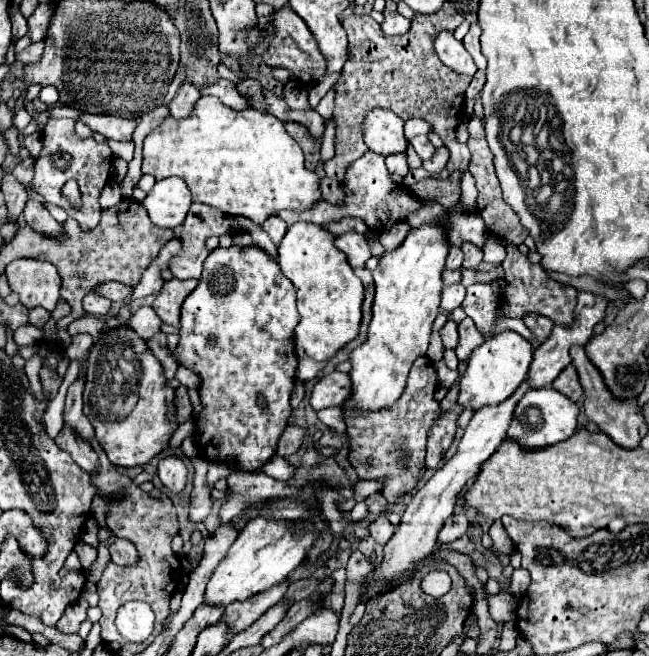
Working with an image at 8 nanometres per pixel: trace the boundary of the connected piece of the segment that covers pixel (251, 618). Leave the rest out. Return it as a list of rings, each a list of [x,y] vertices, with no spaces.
[[[285,580],[285,582],[281,582],[281,584],[273,586],[273,588],[269,588],[265,592],[261,592],[257,596],[251,596],[249,600],[243,600],[243,602],[237,600],[235,604],[229,604],[225,608],[223,620],[231,626],[231,636],[237,634],[239,630],[249,628],[269,606],[277,604],[285,596],[287,588],[289,588],[289,580]]]

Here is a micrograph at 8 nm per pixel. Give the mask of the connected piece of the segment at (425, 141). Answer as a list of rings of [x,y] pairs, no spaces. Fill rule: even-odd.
[[[425,134],[411,138],[411,144],[413,144],[413,148],[421,160],[429,160],[435,154],[435,146],[429,142],[429,138]]]

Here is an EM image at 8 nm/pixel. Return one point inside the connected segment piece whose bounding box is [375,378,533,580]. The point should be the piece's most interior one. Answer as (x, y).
(416, 536)

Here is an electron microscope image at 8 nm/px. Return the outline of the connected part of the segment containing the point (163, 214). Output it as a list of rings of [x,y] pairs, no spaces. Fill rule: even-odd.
[[[181,178],[157,180],[143,202],[153,224],[159,228],[177,228],[185,222],[191,206],[191,192]]]

